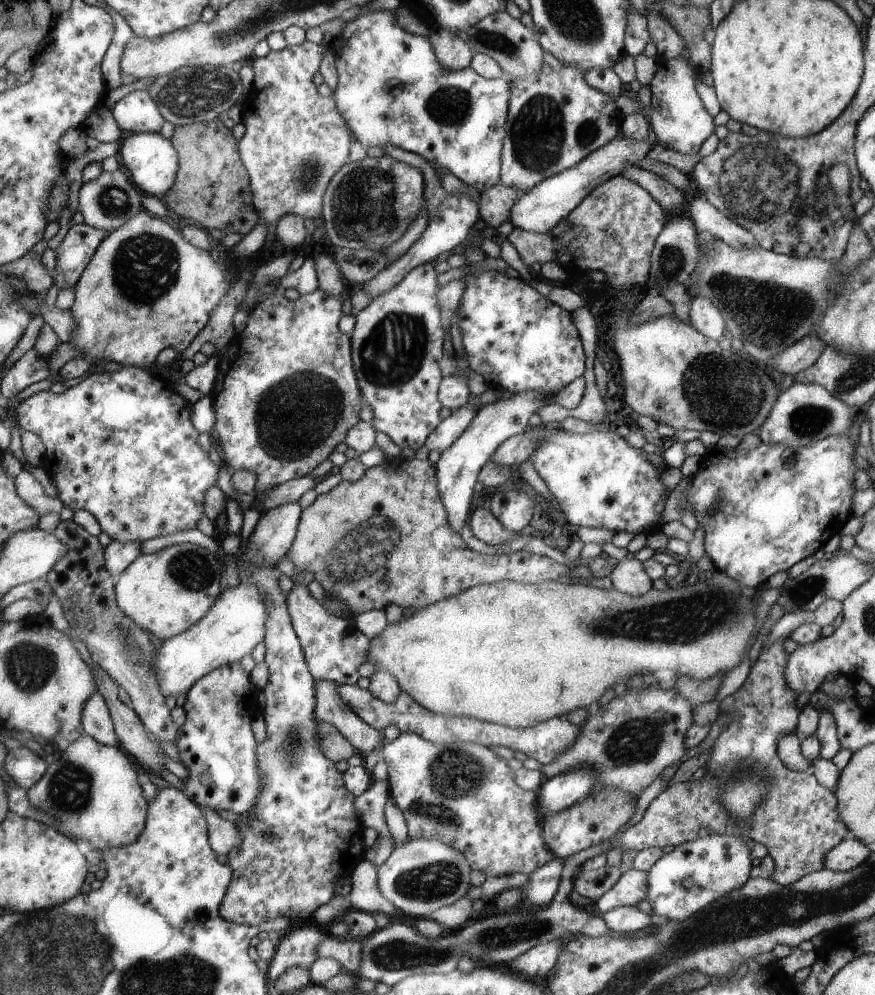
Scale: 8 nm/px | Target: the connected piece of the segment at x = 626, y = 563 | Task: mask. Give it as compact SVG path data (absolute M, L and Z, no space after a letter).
M632 555L616 563L610 578L616 590L635 597L645 595L653 588L653 580L646 574L643 564Z

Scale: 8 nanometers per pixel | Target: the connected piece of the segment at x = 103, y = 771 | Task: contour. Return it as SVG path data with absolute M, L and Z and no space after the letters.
M88 734L71 743L67 749L51 759L50 768L44 778L29 789L29 797L36 808L57 818L62 824L60 829L64 833L84 844L90 842L92 848L100 851L135 843L144 831L147 808L150 806L142 796L142 788L138 784L138 772L128 760L125 750L102 744Z

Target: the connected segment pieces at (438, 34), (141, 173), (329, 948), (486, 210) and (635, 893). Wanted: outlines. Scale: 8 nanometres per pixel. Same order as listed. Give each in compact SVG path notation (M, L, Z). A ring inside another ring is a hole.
M438 28L430 34L429 38L444 68L457 71L471 66L474 50L458 35L448 29Z
M129 133L120 144L118 156L130 174L130 180L144 195L155 196L162 201L175 184L179 172L179 153L171 139L165 139L160 133Z
M328 935L316 949L320 957L335 958L341 965L342 970L349 973L356 973L362 964L362 940L349 937L334 938Z
M501 182L495 187L484 190L477 200L480 216L489 226L497 228L504 221L509 220L511 208L525 192L504 186Z
M638 869L623 871L620 878L596 901L600 912L608 912L624 905L636 905L648 896L648 873Z

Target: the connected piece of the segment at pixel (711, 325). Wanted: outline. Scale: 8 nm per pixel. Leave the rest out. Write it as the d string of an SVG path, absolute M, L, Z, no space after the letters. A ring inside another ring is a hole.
M694 297L691 300L689 315L685 318L688 323L707 337L714 340L721 338L726 322L720 308L713 300L706 297Z

